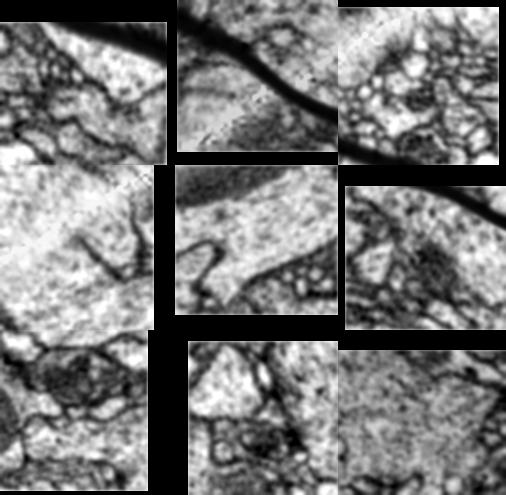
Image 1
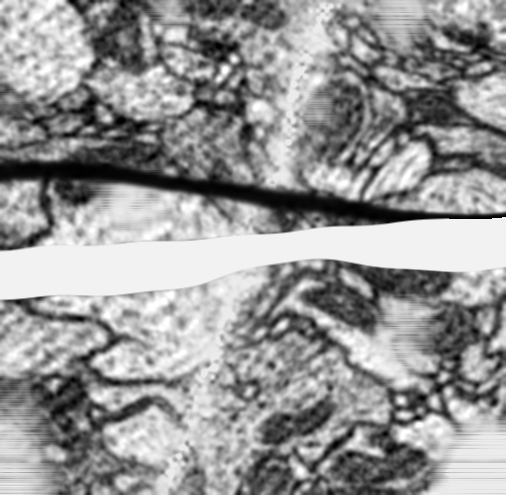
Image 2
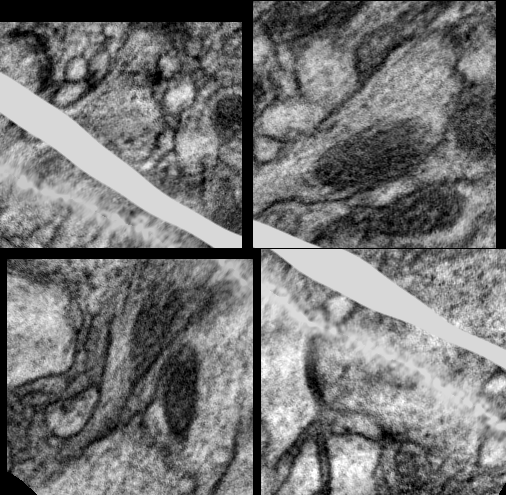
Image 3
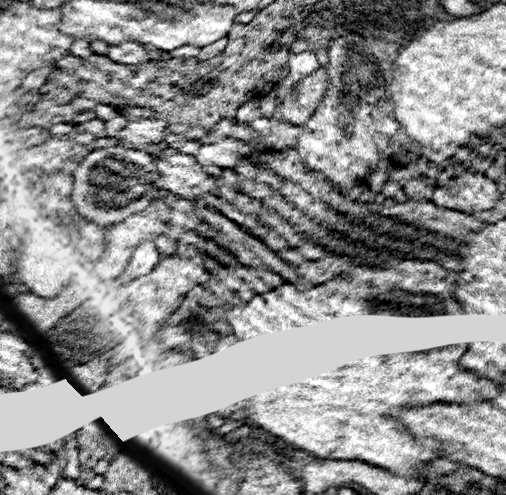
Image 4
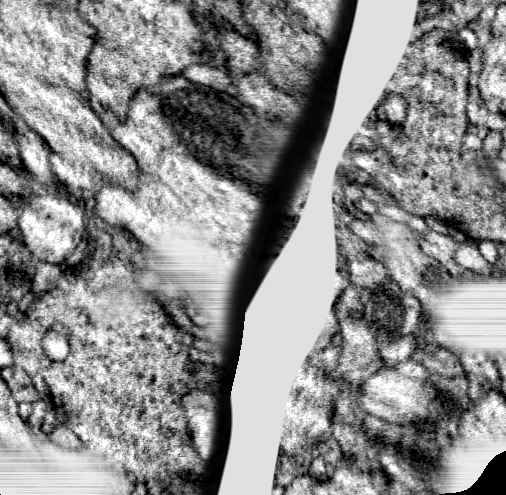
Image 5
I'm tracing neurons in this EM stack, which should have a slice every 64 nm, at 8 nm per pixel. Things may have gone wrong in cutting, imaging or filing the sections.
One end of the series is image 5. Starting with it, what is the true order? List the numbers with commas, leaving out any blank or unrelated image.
5, 1, 3, 2, 4

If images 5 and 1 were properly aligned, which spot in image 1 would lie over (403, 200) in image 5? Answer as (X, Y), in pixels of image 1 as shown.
(360, 73)

